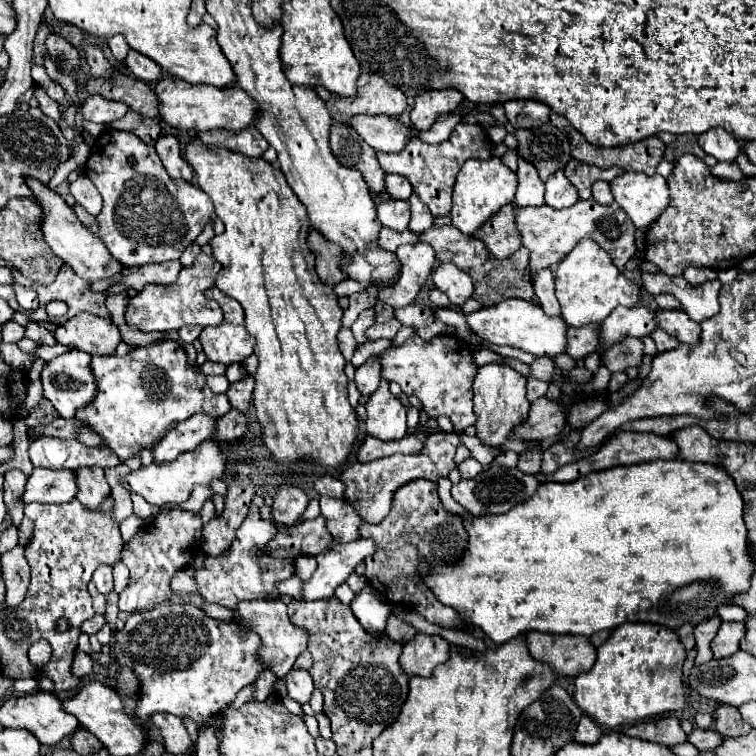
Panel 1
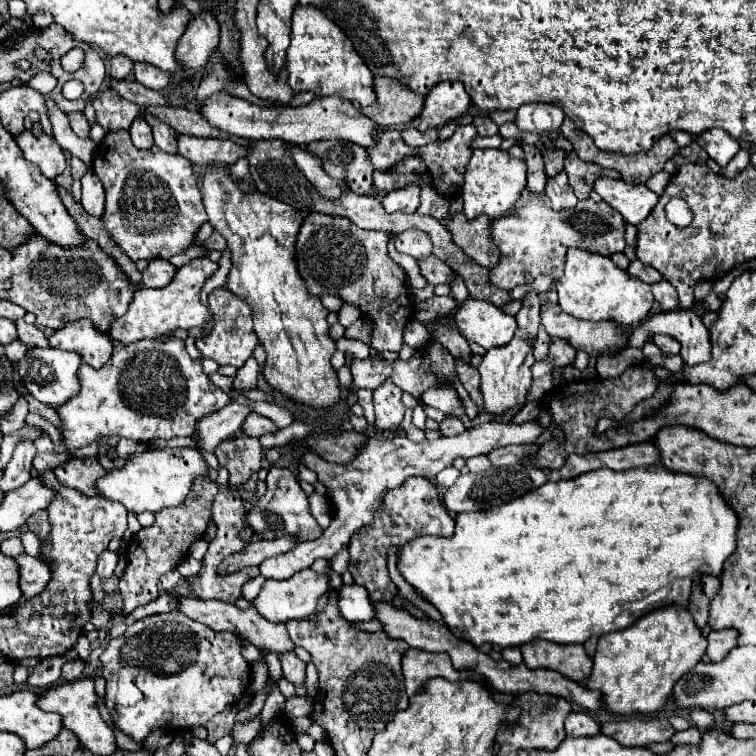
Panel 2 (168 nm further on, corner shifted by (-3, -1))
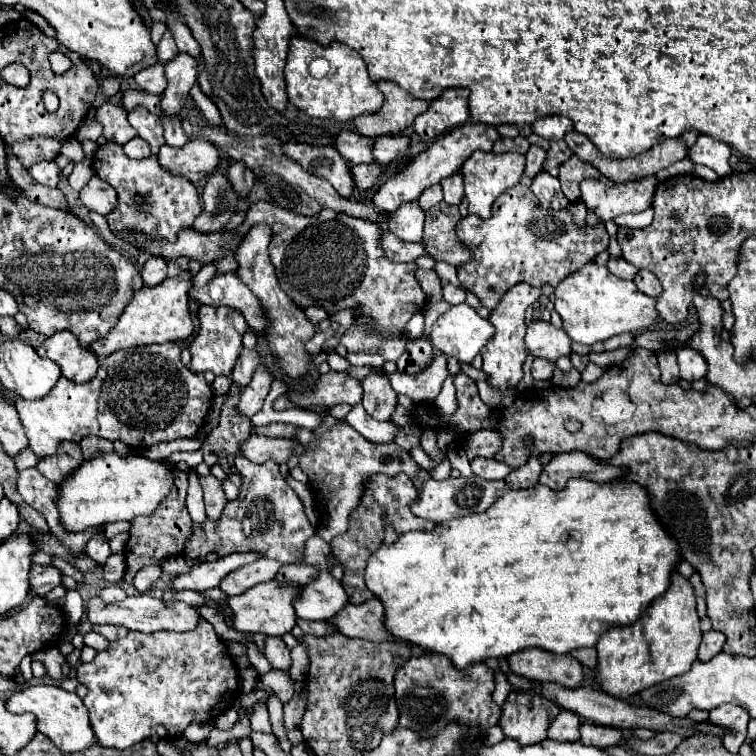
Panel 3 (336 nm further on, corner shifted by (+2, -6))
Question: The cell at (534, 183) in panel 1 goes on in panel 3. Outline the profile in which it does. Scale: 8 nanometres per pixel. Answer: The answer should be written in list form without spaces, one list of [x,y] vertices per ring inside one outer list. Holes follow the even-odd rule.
[[[530,147],[526,153],[526,171],[524,171],[524,179],[532,181],[540,171],[542,171],[542,163],[546,159],[546,151],[540,147]]]

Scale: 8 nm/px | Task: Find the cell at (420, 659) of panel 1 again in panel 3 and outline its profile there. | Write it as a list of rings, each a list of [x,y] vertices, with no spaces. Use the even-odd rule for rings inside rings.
[[[418,653],[398,669],[394,687],[396,703],[400,709],[400,727],[410,727],[424,737],[434,737],[436,731],[446,727],[450,721],[468,725],[468,735],[486,735],[486,731],[494,727],[500,717],[500,707],[492,701],[494,671],[484,663],[472,663],[468,669],[460,671],[452,667],[452,661],[444,655]]]

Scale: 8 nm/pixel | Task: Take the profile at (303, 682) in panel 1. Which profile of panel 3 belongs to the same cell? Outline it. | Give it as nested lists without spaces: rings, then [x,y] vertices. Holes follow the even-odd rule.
[[[266,637],[266,649],[264,649],[264,655],[266,659],[272,663],[274,669],[278,671],[290,671],[290,649],[282,643],[280,637]]]

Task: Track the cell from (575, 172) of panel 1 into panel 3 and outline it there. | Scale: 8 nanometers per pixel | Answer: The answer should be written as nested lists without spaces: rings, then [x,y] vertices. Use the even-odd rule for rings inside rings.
[[[572,155],[568,161],[564,161],[560,165],[560,185],[562,185],[562,193],[574,203],[580,199],[580,183],[584,179],[598,179],[606,185],[612,185],[612,181],[608,181],[604,175],[600,175],[600,171],[596,171],[592,165],[580,161],[576,155]]]

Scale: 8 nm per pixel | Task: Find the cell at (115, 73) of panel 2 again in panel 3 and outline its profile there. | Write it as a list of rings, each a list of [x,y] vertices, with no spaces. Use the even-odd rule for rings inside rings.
[[[106,77],[106,79],[102,81],[102,91],[104,91],[106,97],[116,95],[116,93],[120,91],[120,79],[118,79],[118,77]]]

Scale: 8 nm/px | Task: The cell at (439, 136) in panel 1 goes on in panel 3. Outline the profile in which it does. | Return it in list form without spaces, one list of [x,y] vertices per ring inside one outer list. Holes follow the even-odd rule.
[[[388,135],[388,137],[378,137],[374,143],[374,157],[382,165],[390,165],[392,161],[400,159],[406,155],[410,147],[410,137],[406,135]]]

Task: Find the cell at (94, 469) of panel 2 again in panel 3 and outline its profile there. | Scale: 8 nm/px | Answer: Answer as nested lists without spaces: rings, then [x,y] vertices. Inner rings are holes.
[[[64,443],[64,447],[60,447],[60,451],[56,455],[40,459],[40,463],[36,465],[36,468],[50,481],[62,483],[82,463],[84,463],[84,457],[82,457],[80,445],[76,445],[76,443]]]

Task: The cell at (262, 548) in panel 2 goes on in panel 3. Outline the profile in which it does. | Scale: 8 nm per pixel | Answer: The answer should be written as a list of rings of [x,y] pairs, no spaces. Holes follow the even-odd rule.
[[[240,553],[240,555],[220,557],[212,563],[204,561],[202,565],[194,565],[188,571],[188,575],[178,575],[174,579],[172,587],[174,589],[194,589],[194,591],[212,589],[212,587],[218,587],[228,573],[232,573],[232,571],[236,571],[236,569],[256,561],[256,559],[260,559],[258,553]]]

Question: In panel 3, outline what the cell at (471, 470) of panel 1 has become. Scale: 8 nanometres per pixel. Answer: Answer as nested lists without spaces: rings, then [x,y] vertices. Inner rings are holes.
[[[474,457],[470,461],[470,467],[474,471],[474,475],[482,477],[482,479],[504,479],[512,469],[496,459],[484,459],[484,457]]]

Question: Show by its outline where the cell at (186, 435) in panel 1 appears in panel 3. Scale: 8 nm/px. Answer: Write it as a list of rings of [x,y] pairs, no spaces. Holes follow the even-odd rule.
[[[260,365],[256,369],[256,375],[252,377],[252,383],[242,391],[240,401],[236,405],[236,413],[252,419],[262,409],[262,403],[270,391],[270,383],[272,383],[272,377],[270,377],[268,369]]]

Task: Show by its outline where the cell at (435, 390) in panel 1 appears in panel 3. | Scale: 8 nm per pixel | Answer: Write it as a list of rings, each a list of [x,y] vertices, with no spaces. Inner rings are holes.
[[[330,371],[318,379],[314,385],[314,391],[304,393],[286,393],[298,407],[332,407],[340,403],[356,405],[362,401],[362,381],[356,377],[350,377],[348,373]]]

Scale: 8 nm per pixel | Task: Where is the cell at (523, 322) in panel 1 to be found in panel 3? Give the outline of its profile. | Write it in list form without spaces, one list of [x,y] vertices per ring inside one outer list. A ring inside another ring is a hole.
[[[460,303],[446,311],[432,327],[432,347],[456,357],[460,363],[472,363],[482,347],[496,333],[494,325],[480,317],[470,305]]]

